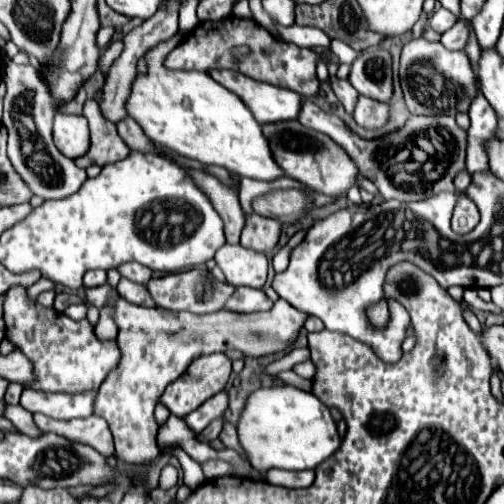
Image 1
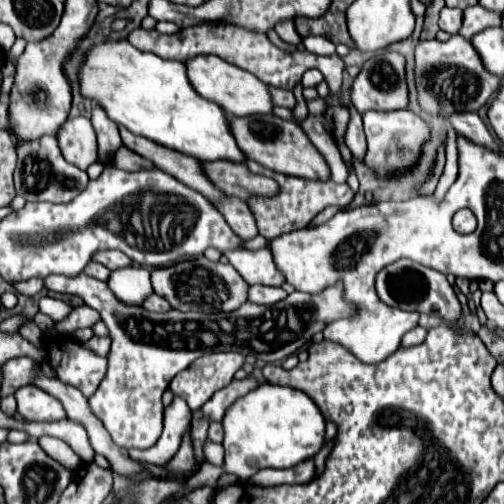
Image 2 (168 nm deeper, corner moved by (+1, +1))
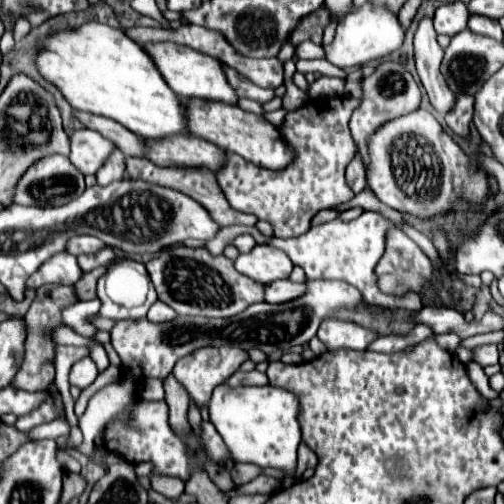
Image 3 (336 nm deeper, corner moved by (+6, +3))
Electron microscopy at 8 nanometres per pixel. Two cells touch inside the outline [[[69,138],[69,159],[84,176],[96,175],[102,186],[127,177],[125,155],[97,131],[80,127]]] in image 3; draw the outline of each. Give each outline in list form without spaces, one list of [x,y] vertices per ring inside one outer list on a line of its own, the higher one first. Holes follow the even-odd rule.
[[[80,127],[70,134],[69,159],[83,175],[96,175],[116,146],[97,131]]]
[[[119,148],[114,149],[113,154],[96,174],[97,184],[106,186],[114,181],[122,181],[126,178],[126,158]]]

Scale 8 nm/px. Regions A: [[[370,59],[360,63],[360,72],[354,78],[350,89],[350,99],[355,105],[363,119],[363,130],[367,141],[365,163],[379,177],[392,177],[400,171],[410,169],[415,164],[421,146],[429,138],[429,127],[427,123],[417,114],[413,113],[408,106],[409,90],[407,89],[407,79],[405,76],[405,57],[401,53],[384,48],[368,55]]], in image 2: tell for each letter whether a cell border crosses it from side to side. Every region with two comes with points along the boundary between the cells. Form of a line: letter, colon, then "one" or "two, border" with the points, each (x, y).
A: two, border (406, 108), (394, 110), (368, 109), (361, 114)

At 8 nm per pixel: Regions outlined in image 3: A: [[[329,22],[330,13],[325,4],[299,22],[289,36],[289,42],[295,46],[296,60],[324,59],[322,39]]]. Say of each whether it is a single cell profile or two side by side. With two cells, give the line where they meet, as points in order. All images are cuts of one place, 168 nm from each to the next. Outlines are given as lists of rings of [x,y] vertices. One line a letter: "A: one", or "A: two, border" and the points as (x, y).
A: two, border (321, 46), (310, 40), (304, 40), (295, 48)

